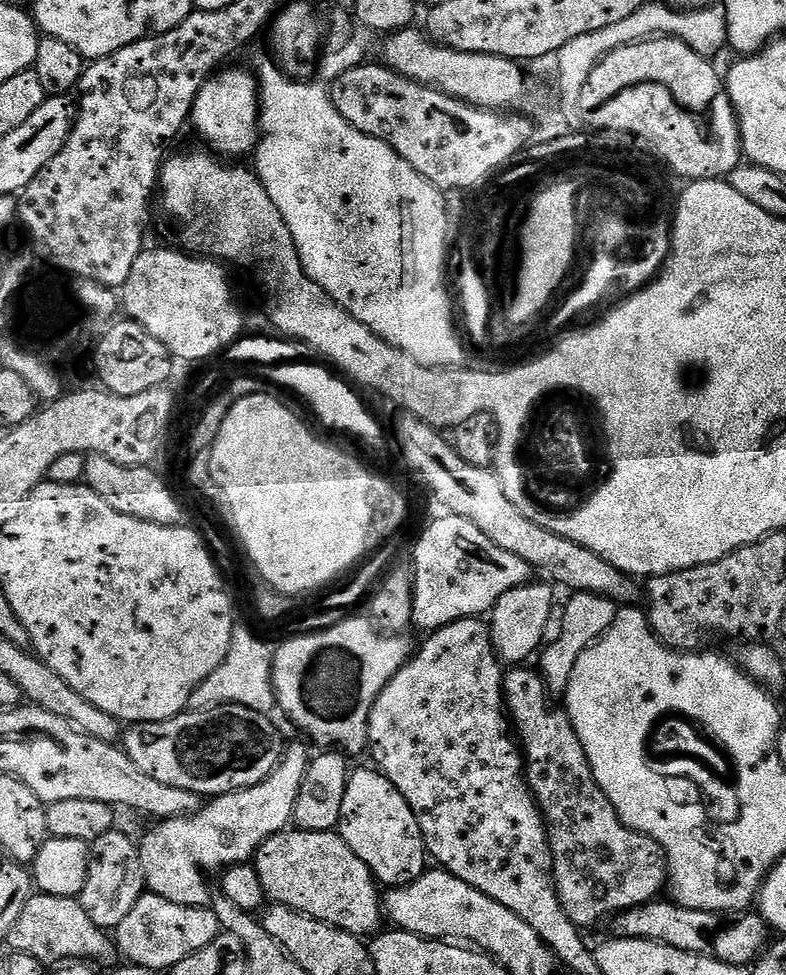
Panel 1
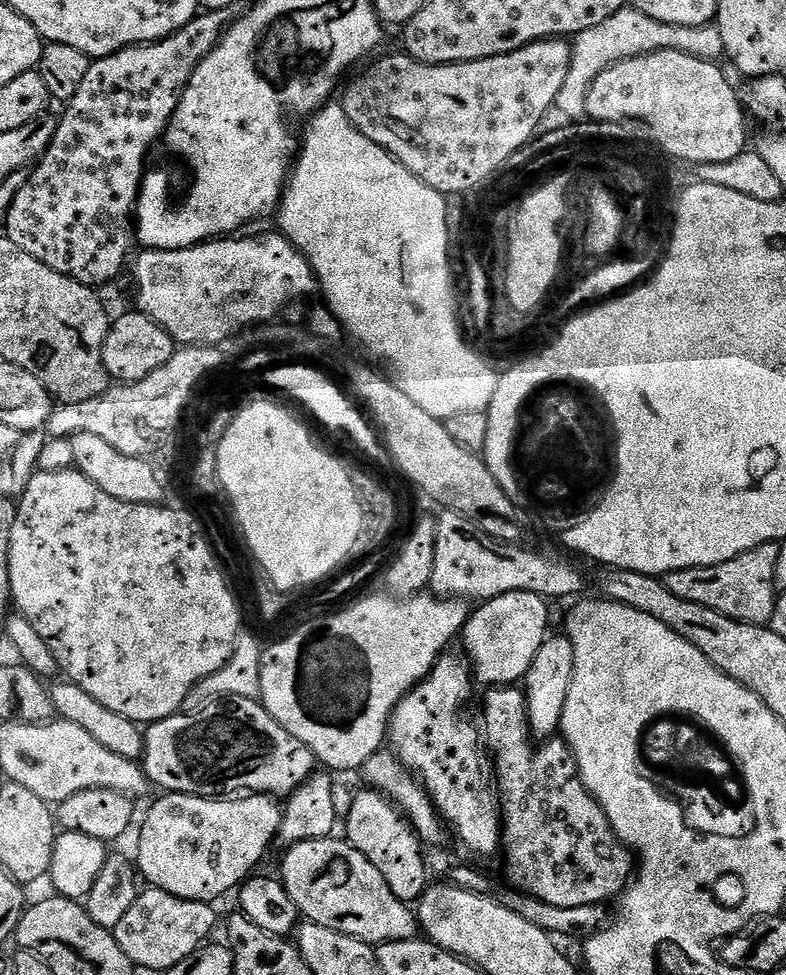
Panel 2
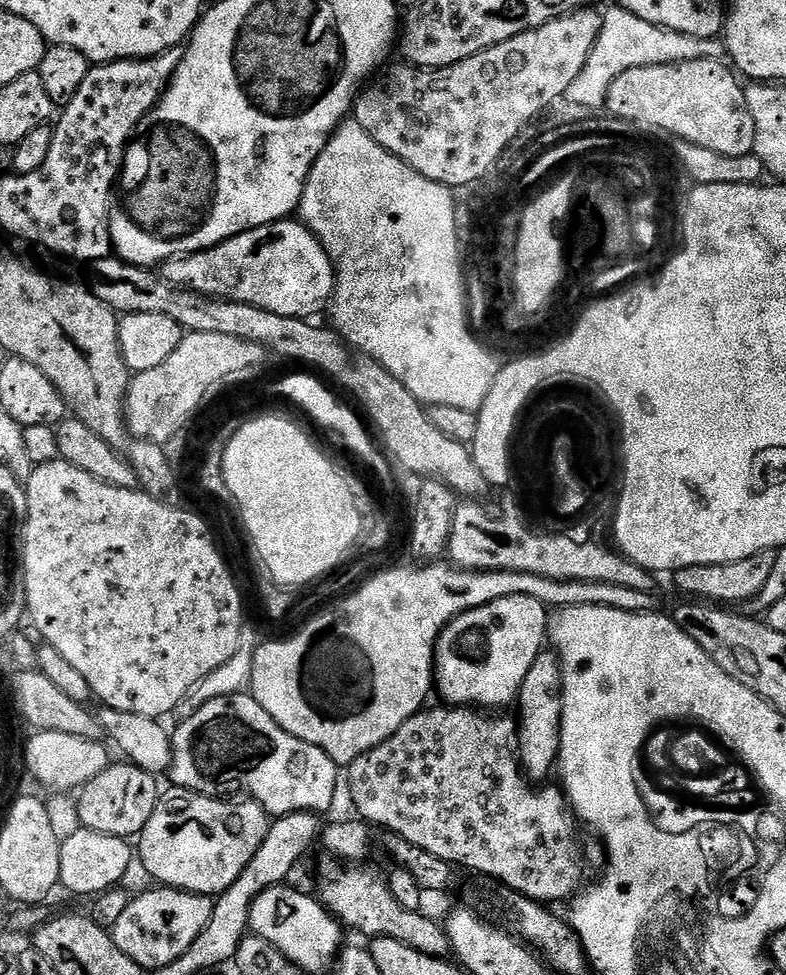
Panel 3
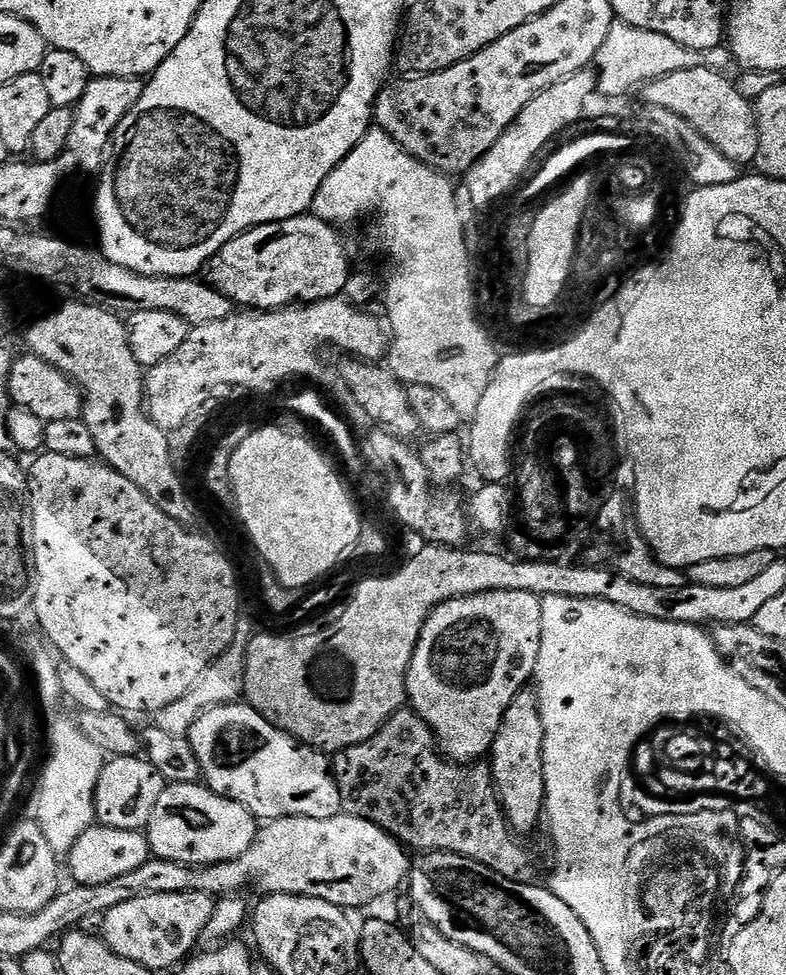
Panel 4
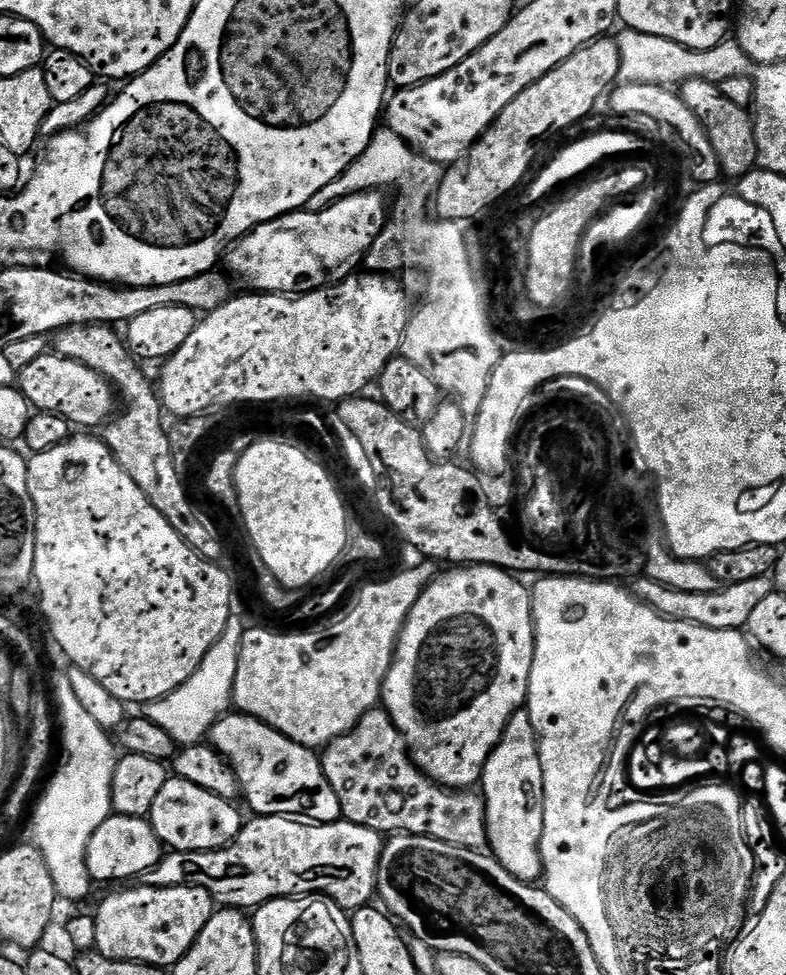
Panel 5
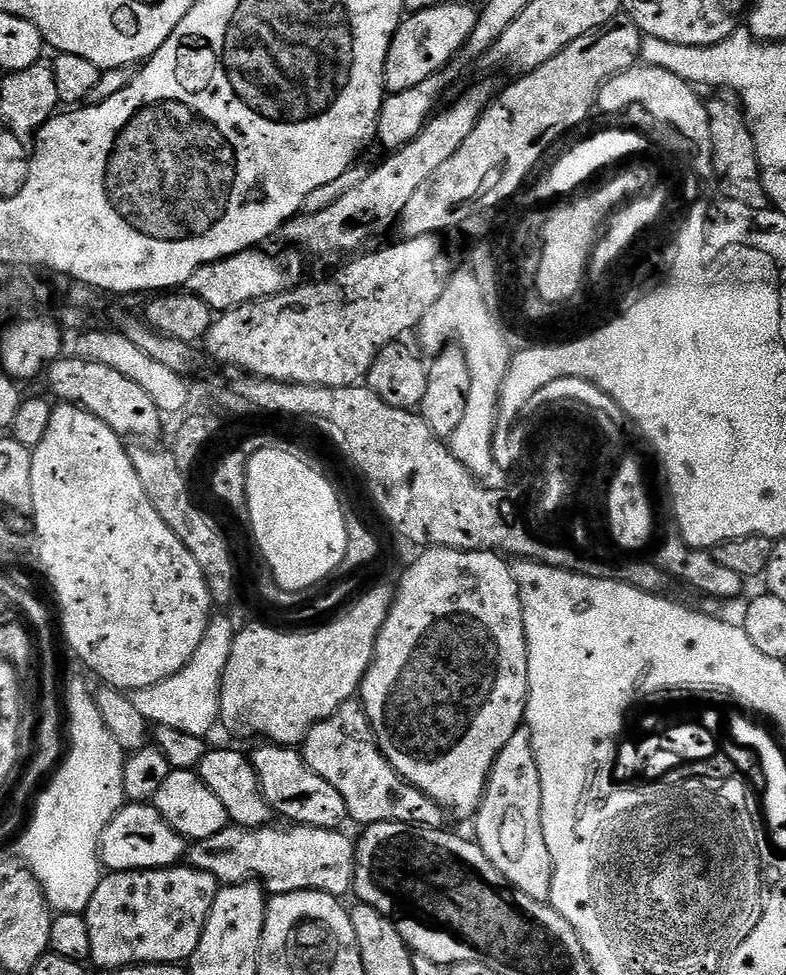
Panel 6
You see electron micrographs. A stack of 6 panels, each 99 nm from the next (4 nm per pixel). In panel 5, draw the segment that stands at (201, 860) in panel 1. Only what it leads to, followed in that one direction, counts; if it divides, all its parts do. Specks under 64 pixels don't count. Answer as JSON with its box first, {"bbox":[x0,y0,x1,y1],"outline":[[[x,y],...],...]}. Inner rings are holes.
{"bbox":[150,778,242,852],"outline":[[[170,778],[162,786],[150,813],[152,829],[158,834],[161,845],[173,852],[190,850],[218,850],[237,836],[242,827],[240,812],[231,800],[224,800],[218,793],[194,786],[194,782]]]}

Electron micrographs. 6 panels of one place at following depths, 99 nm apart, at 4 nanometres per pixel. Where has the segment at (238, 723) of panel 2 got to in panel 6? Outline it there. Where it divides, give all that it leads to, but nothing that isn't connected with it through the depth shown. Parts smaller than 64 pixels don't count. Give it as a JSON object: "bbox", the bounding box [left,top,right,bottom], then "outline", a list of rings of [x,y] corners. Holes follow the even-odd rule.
{"bbox":[250,742,349,829],"outline":[[[271,742],[261,745],[261,748],[250,752],[250,759],[258,774],[262,794],[277,817],[285,816],[288,819],[285,821],[296,826],[335,829],[341,827],[343,820],[349,819],[342,794],[338,794],[338,790],[334,790],[326,778],[314,774],[314,770],[306,766],[303,755],[295,747]]]}

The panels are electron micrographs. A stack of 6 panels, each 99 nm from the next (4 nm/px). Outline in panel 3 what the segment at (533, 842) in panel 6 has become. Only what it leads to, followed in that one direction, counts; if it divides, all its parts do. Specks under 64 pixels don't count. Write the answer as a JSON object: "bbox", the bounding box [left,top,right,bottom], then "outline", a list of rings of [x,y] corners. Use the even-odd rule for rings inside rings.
{"bbox":[518,650,561,781],"outline":[[[552,650],[540,652],[538,658],[534,658],[534,666],[530,666],[526,674],[526,682],[522,682],[518,697],[518,759],[529,781],[547,781],[548,771],[557,767],[560,755],[561,691],[559,656]]]}

